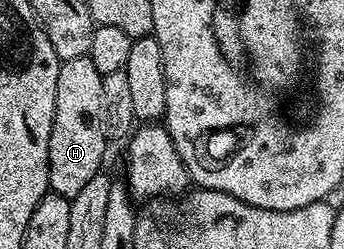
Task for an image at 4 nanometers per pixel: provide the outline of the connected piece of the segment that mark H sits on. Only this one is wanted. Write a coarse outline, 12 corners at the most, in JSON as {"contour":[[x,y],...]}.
{"contour":[[61,61],[48,138],[50,191],[103,171],[102,75]]}

